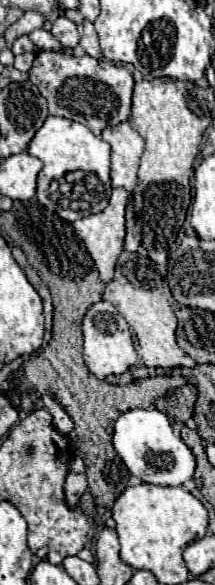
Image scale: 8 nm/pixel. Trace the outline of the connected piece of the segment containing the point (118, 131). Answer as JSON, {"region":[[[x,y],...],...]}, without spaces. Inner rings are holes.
{"region":[[[129,121],[105,127],[101,137],[111,145],[111,181],[113,187],[131,191],[137,183],[139,159],[145,149],[143,137],[129,125]]]}

